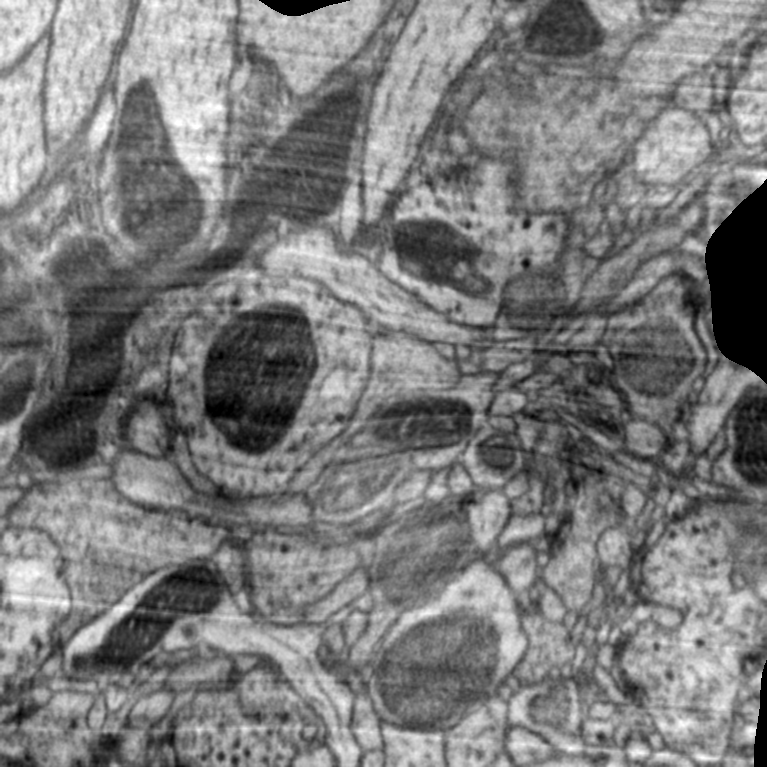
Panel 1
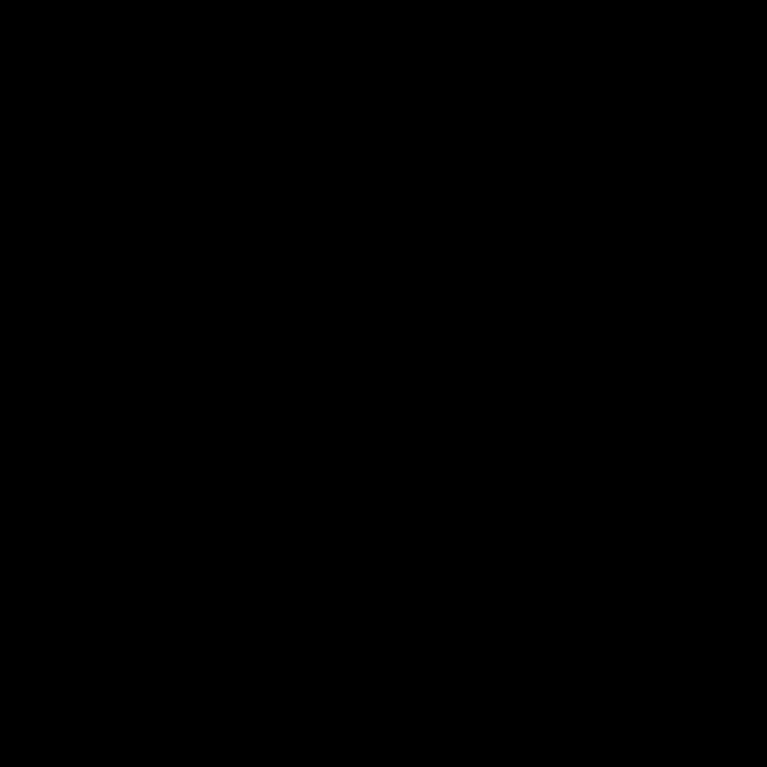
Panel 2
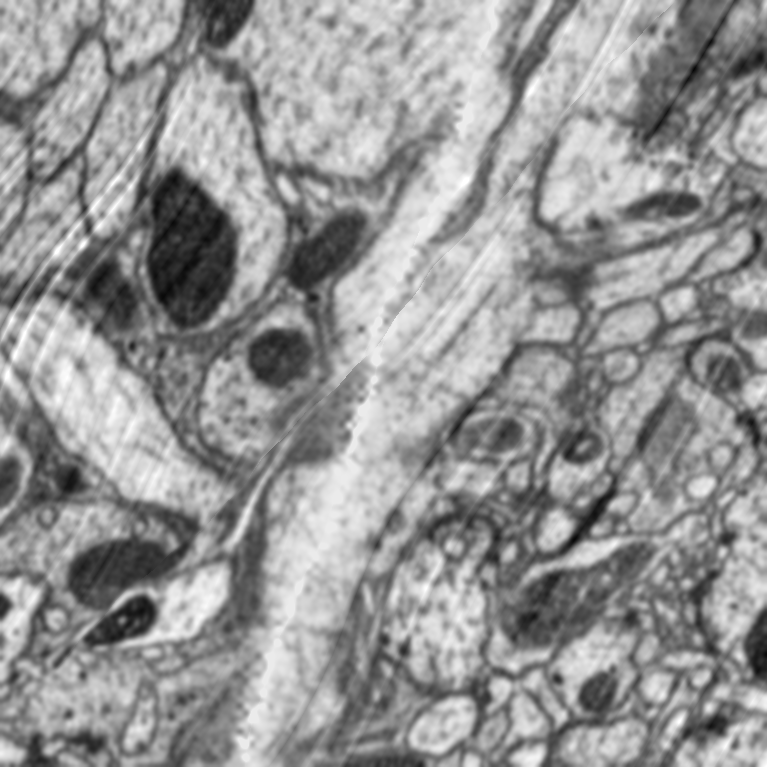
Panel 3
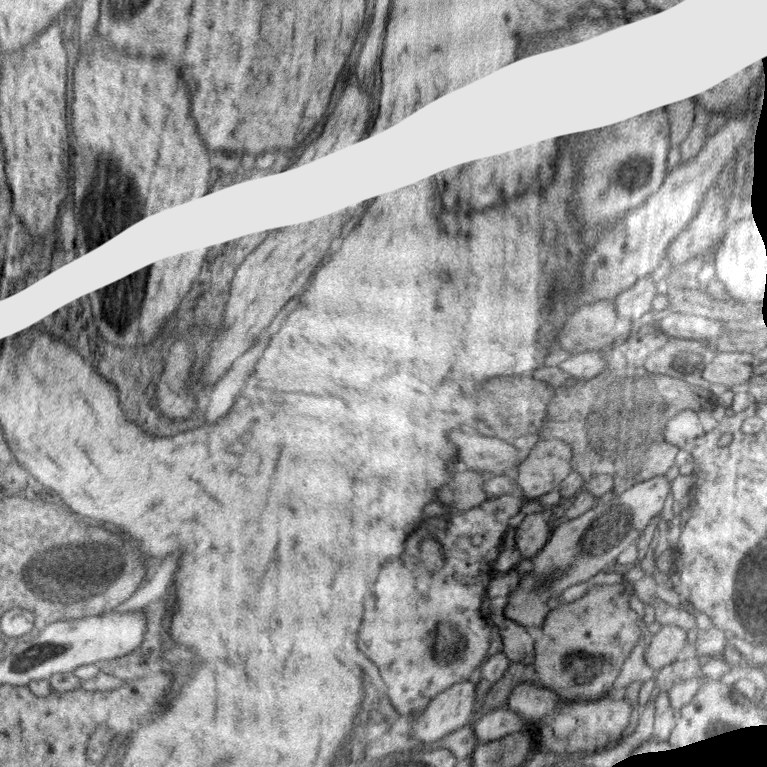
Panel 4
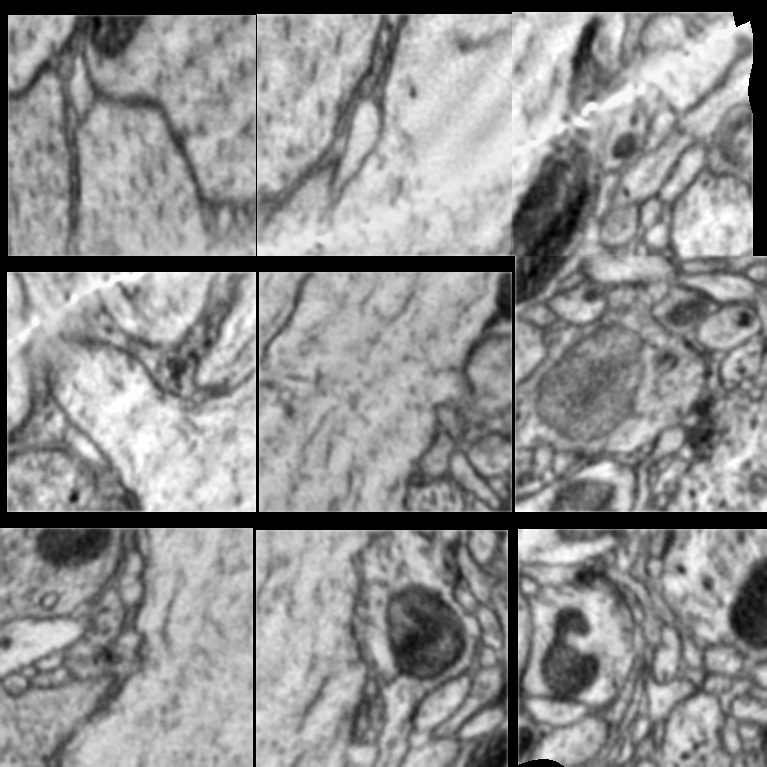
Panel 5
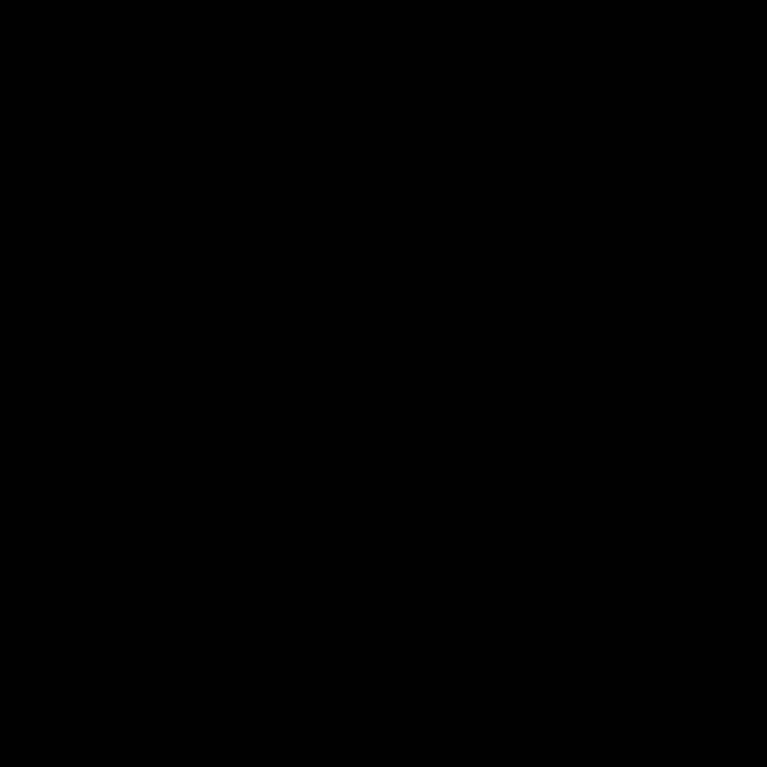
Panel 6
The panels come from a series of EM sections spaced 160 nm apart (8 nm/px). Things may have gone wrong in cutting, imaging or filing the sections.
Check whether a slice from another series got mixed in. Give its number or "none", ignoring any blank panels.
none

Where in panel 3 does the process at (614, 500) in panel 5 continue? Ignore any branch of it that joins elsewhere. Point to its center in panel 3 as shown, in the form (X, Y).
(560, 595)

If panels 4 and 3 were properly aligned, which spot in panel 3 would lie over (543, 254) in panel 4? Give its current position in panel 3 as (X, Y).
(625, 251)

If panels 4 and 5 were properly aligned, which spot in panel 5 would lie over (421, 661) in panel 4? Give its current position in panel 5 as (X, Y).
(394, 646)

